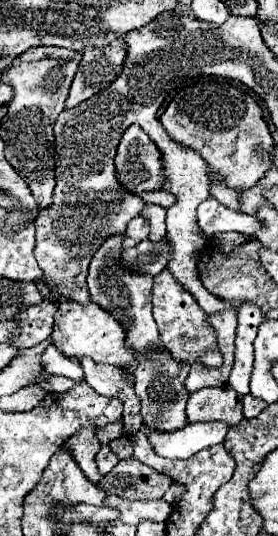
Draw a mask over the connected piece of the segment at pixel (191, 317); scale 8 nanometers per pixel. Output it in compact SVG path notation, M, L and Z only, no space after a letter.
M165 268L153 278L153 318L159 326L163 346L171 352L171 356L183 364L207 364L215 368L223 364L223 358L215 346L215 332L211 324L207 324L207 314L199 308L197 300L173 278L173 274Z

